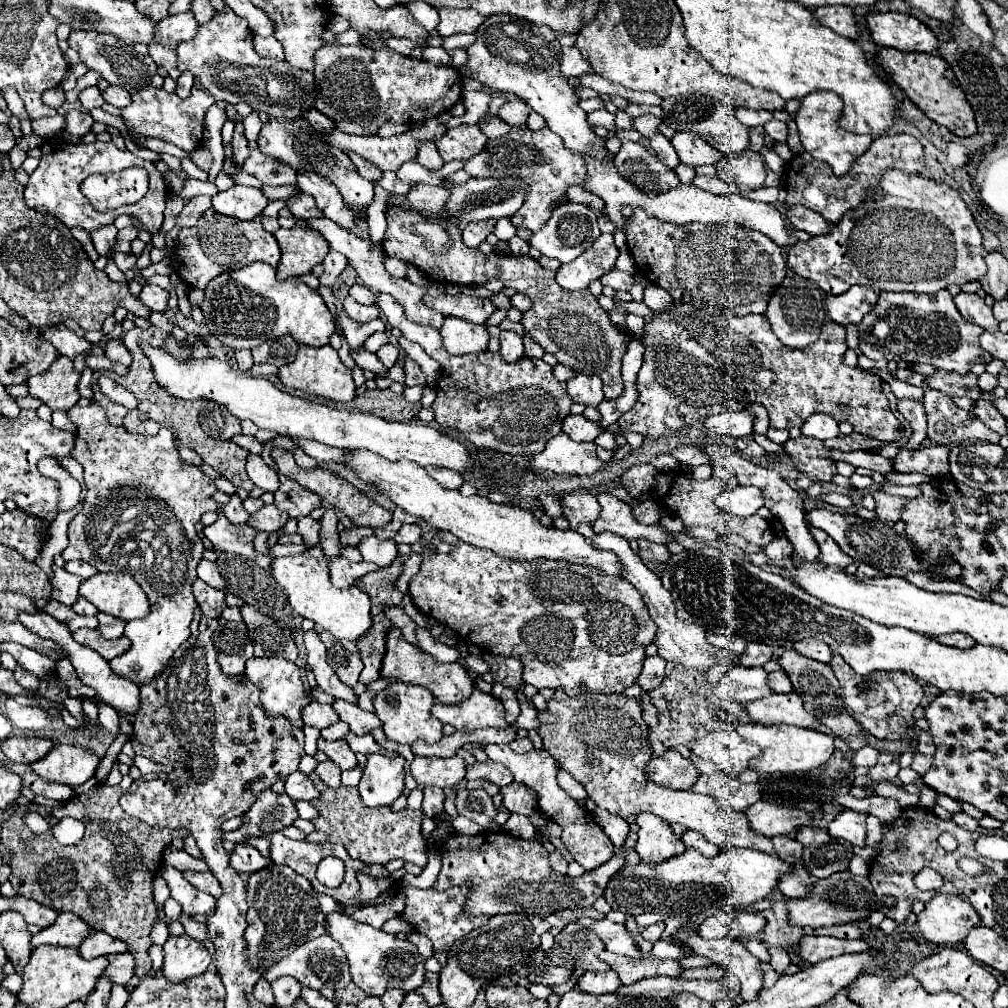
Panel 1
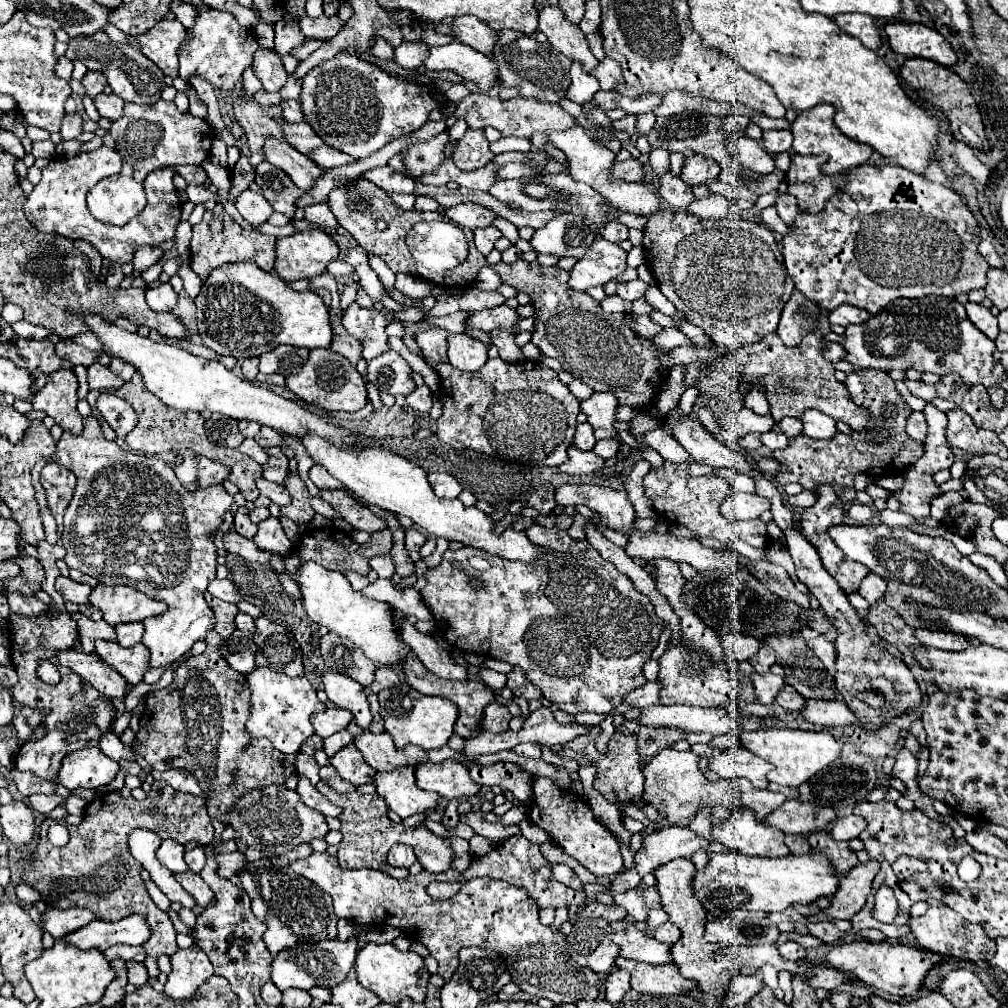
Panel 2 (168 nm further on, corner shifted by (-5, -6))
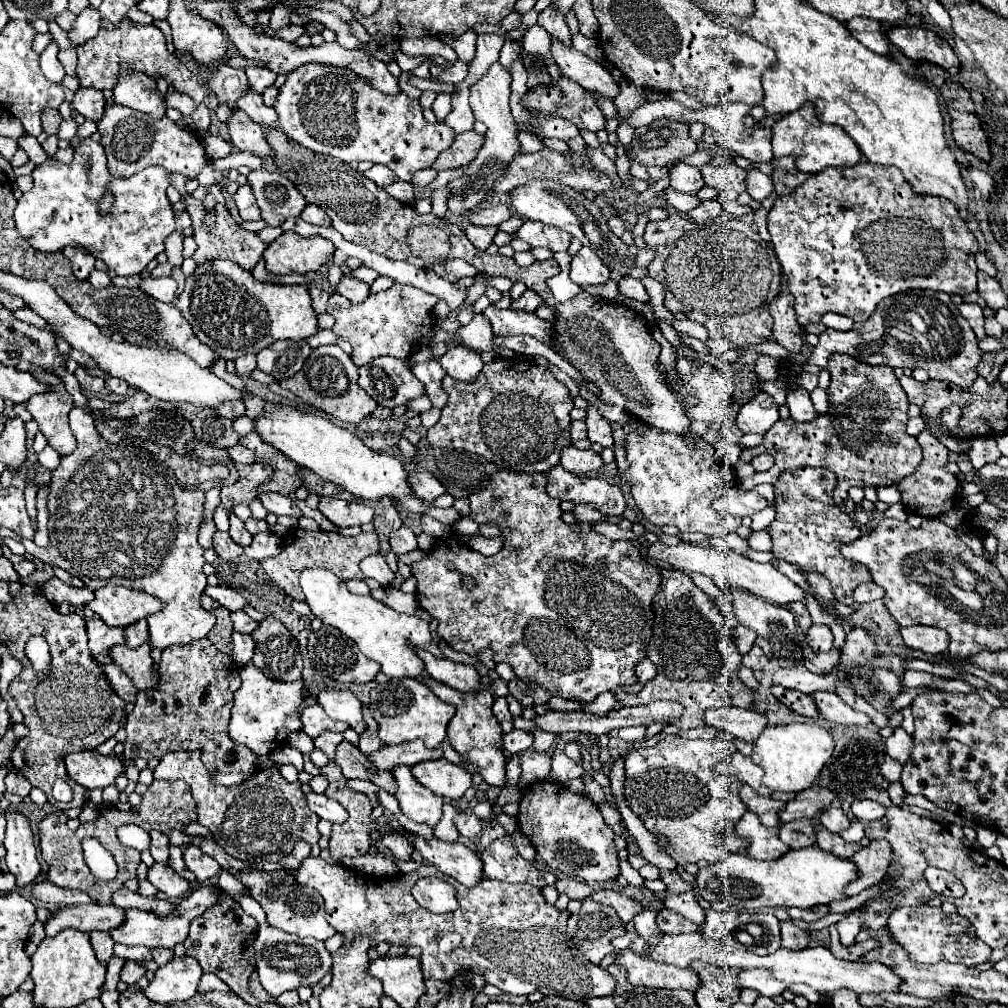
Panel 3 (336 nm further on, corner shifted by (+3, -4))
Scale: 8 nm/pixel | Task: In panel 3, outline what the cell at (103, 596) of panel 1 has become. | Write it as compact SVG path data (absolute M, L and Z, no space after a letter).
M122 586L98 588L96 598L88 602L88 608L100 614L108 626L126 628L164 608L164 602L146 592L136 592Z

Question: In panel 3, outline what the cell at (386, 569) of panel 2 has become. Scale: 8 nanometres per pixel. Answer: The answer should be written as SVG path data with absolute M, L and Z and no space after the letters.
M382 554L364 558L364 560L360 562L360 568L362 568L364 576L370 576L370 578L378 580L380 586L384 586L384 588L390 586L390 584L394 582L394 578L396 578L396 574L388 568L388 564L386 564L386 560L384 560Z

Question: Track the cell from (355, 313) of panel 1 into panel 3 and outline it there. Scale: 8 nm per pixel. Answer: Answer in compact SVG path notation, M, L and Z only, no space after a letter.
M396 282L386 292L370 294L360 304L352 304L348 298L342 298L340 294L330 294L326 312L336 320L332 332L352 344L350 358L356 362L358 368L370 364L380 356L394 356L412 368L414 366L412 354L416 352L414 344L422 342L424 336L436 326L434 318L436 302L438 302L436 296L420 288Z

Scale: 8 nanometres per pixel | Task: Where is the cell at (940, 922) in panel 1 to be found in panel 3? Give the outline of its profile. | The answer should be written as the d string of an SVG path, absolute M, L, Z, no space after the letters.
M930 904L902 906L894 910L894 914L890 914L888 922L890 922L888 930L892 934L892 940L900 944L914 962L936 964L940 960L948 960L948 962L960 962L966 966L978 966L986 962L992 954L990 946L986 946L974 934L974 926L970 926L970 922L964 916L946 914L942 908L934 908Z

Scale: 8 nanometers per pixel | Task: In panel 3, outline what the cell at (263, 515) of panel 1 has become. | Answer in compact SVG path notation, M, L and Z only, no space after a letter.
M266 532L266 534L256 534L250 548L244 548L244 554L252 560L264 560L280 554L280 550L282 550L282 538L276 536L274 532Z

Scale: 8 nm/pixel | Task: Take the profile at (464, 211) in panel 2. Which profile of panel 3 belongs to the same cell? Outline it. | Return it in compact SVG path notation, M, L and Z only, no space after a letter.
M498 204L498 206L490 206L490 208L484 208L484 210L470 214L468 220L476 226L498 226L504 220L508 220L510 216L512 216L510 208L504 206L504 204Z

